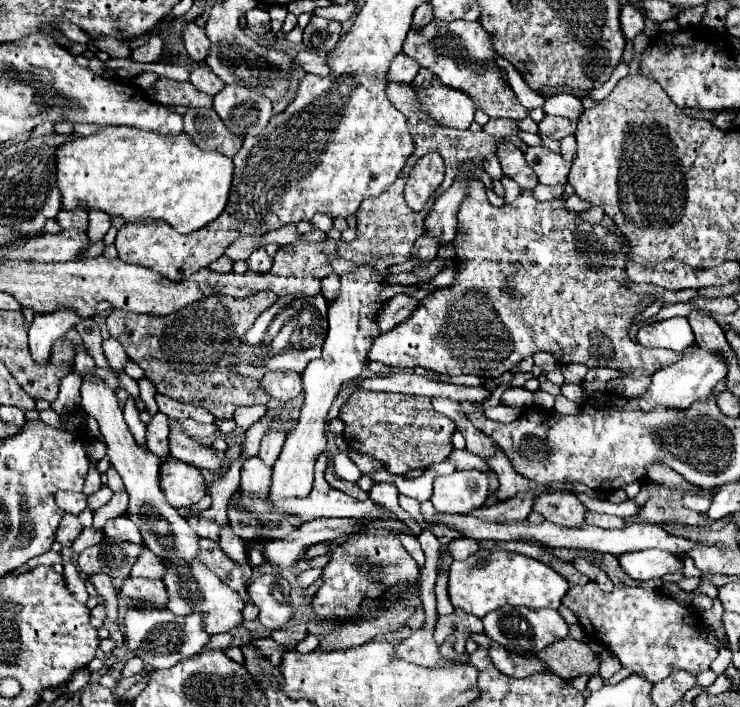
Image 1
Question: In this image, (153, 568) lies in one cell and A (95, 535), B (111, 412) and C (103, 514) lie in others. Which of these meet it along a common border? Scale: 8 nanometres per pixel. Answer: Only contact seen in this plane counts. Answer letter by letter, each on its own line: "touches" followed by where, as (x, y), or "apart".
A: apart
B: touches (158, 559)
C: apart

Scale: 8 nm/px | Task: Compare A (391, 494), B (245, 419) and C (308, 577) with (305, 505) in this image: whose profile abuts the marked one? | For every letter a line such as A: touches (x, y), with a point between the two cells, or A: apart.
A: touches (384, 506)
B: apart
C: apart

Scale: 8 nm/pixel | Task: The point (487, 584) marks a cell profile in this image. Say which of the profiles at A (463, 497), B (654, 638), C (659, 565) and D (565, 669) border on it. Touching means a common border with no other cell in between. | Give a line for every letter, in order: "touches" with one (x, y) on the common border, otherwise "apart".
A: apart
B: touches (565, 594)
C: apart
D: apart

